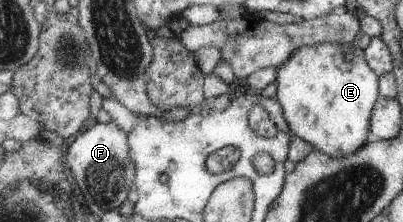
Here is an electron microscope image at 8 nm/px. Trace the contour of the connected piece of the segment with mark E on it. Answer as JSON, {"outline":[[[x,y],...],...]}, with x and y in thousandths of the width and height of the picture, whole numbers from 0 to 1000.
{"outline":[[[898,185],[749,207],[690,311],[685,437],[722,590],[831,707],[878,694],[921,631],[928,482],[945,446],[940,342],[908,270]]]}

